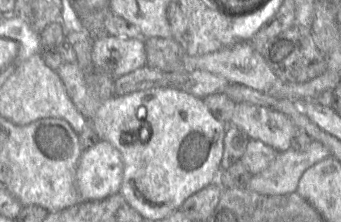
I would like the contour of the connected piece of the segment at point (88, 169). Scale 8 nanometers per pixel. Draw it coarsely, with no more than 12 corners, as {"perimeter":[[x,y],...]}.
{"perimeter":[[107,141],[83,150],[82,200],[119,193],[120,152]]}

